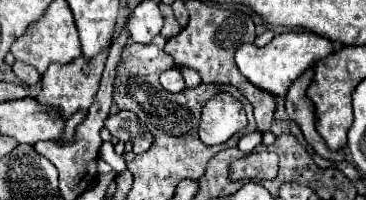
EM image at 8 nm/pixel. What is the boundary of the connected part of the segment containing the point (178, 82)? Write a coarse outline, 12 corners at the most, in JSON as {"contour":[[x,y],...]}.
{"contour":[[176,68],[160,74],[160,84],[168,92],[182,92],[184,78]]}

